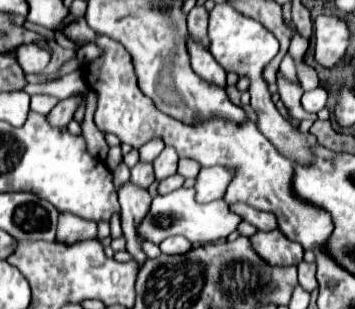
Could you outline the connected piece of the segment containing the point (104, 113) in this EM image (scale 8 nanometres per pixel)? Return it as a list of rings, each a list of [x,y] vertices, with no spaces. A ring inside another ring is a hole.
[[[105,35],[97,39],[97,45],[105,49],[105,55],[87,65],[85,81],[89,87],[93,87],[99,93],[95,125],[101,131],[117,135],[121,143],[129,143],[131,147],[141,147],[153,137],[163,137],[165,145],[175,147],[179,157],[195,159],[201,167],[223,165],[225,169],[233,171],[233,181],[229,183],[229,189],[225,191],[227,203],[243,201],[247,205],[253,205],[255,209],[273,213],[277,217],[279,229],[291,241],[301,243],[303,249],[311,249],[311,247],[317,249],[325,243],[325,239],[333,231],[329,213],[317,207],[313,209],[313,205],[305,205],[303,201],[297,201],[297,197],[291,191],[293,165],[289,159],[281,157],[281,153],[277,153],[275,145],[271,145],[271,141],[265,139],[265,135],[255,131],[251,123],[233,125],[227,121],[209,119],[209,121],[201,121],[195,125],[185,125],[157,111],[151,99],[145,97],[141,89],[137,87],[133,63],[131,63],[129,53],[123,49],[123,45],[117,41],[111,41]]]

